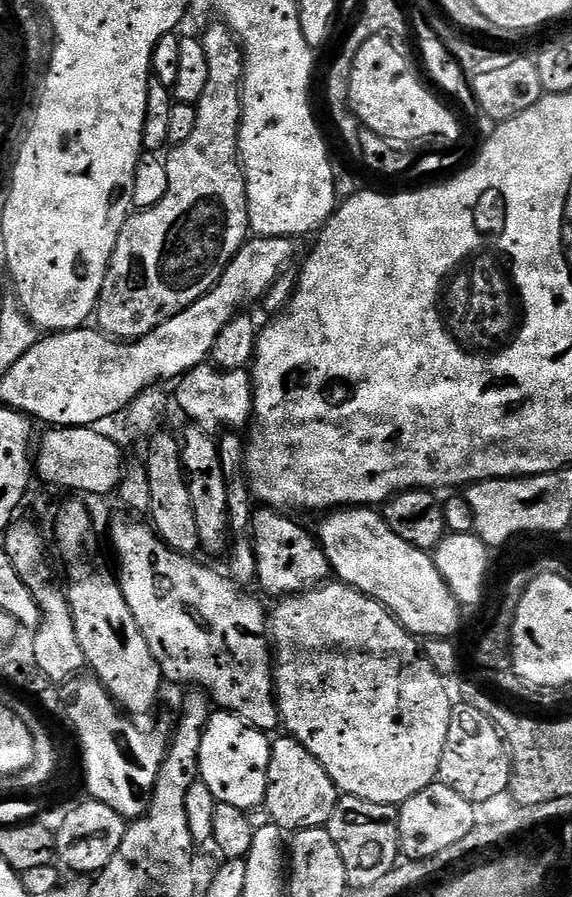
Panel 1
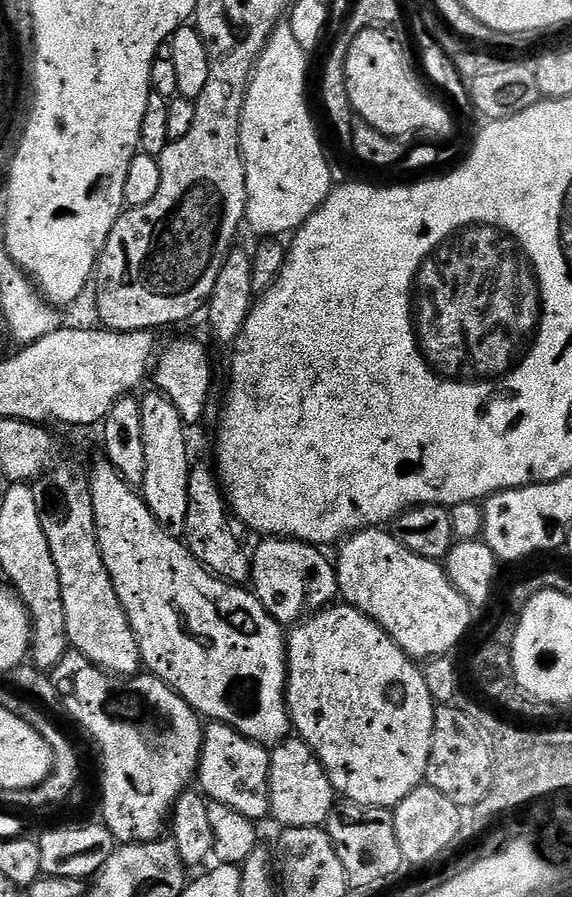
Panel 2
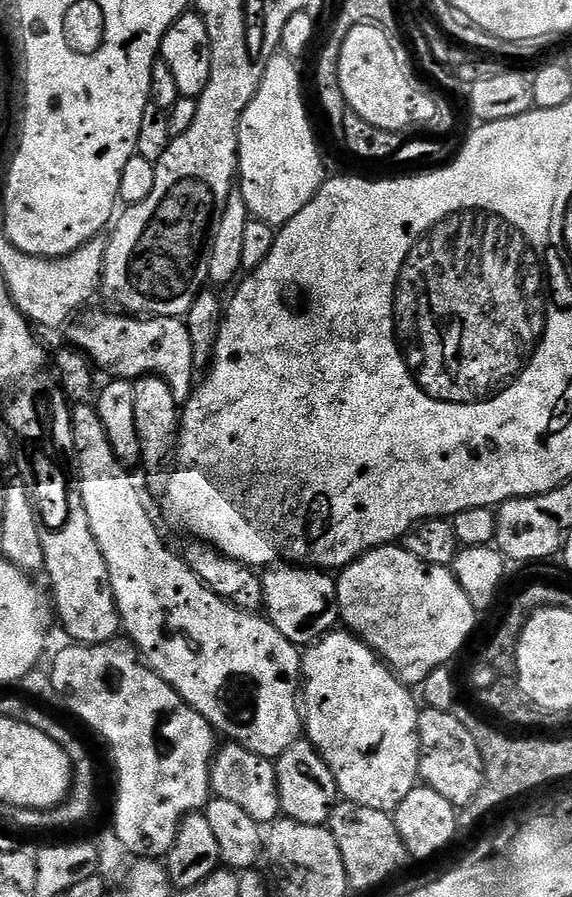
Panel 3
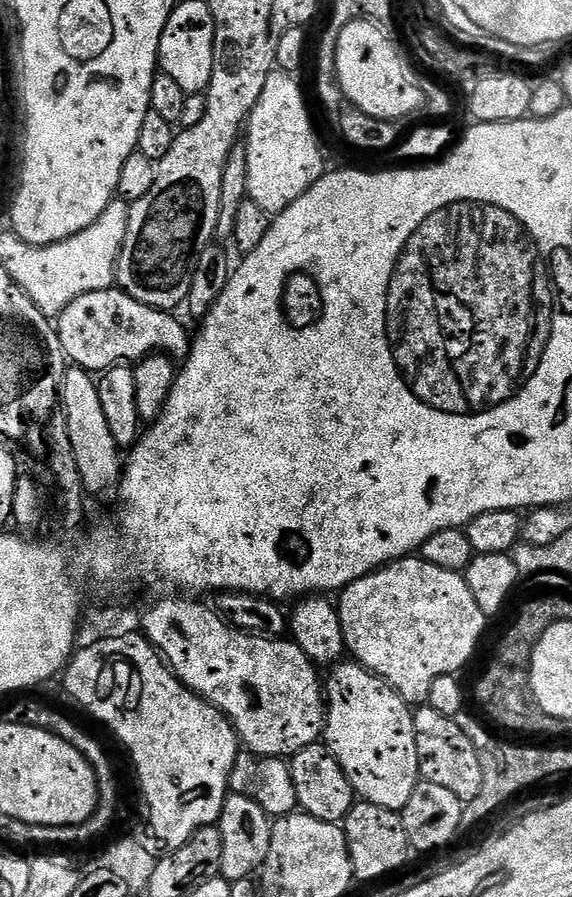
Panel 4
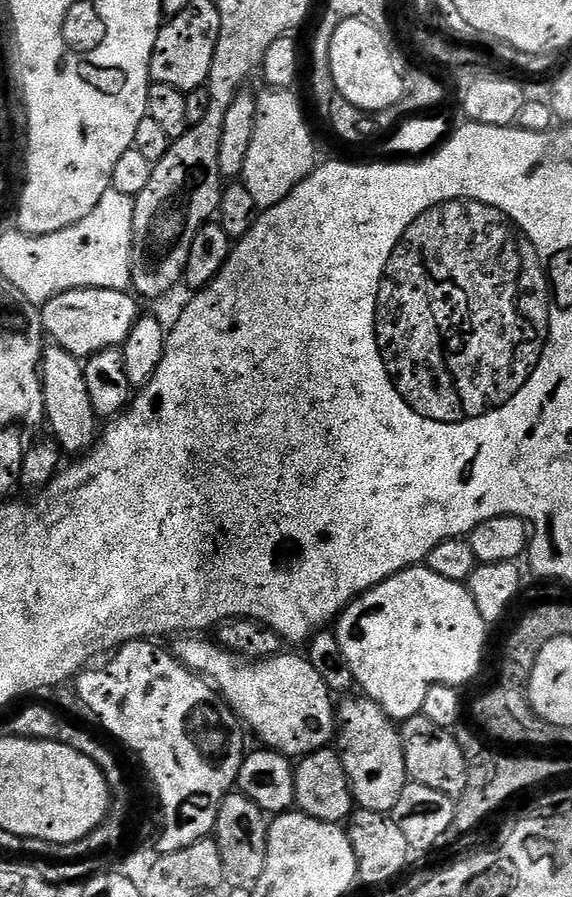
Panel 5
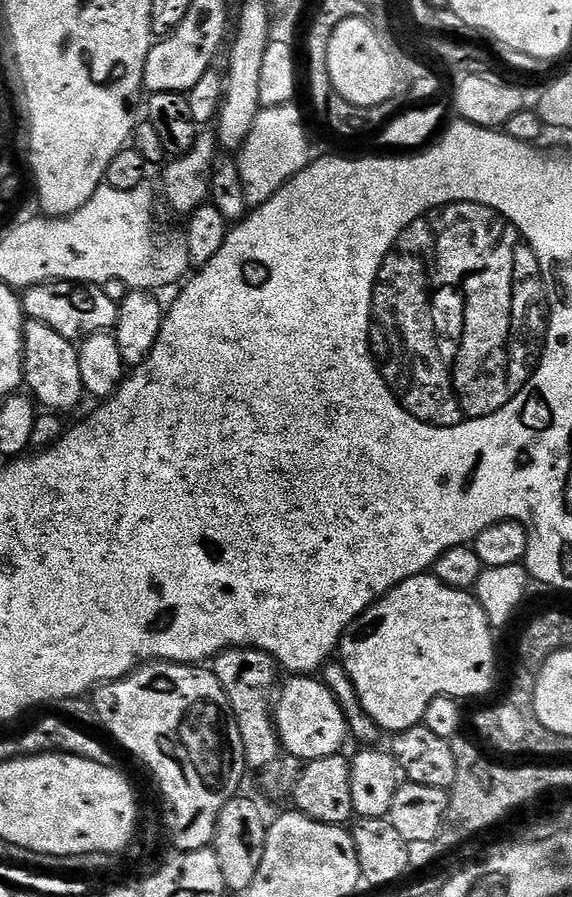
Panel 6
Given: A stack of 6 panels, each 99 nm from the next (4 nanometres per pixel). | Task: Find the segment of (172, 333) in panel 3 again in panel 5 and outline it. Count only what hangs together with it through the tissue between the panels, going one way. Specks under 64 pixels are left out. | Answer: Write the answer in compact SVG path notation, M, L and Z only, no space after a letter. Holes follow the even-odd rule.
M79 288L50 298L50 302L40 308L40 320L55 347L66 350L71 356L87 358L97 356L107 348L120 348L124 345L142 315L142 309L136 303L137 297L131 291Z

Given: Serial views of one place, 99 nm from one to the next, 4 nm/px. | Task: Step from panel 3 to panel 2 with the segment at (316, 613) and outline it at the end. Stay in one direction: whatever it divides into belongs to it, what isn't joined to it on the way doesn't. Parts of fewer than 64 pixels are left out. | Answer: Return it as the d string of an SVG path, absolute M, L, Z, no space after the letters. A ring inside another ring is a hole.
M264 538L252 557L251 591L266 606L266 610L281 626L295 626L323 612L337 599L340 587L336 565L328 560L327 551L315 544L287 538Z

